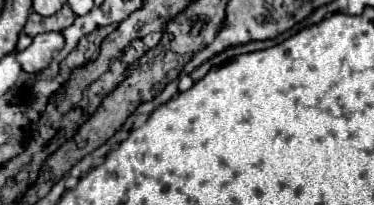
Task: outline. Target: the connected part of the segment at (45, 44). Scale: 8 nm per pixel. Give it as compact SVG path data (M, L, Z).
M45 32L37 34L29 48L17 54L19 64L25 72L41 72L49 66L55 52L59 52L65 44L65 38L61 32Z

